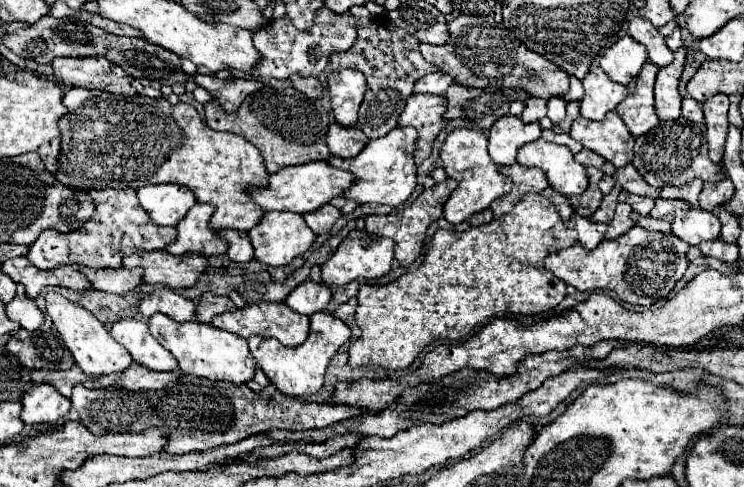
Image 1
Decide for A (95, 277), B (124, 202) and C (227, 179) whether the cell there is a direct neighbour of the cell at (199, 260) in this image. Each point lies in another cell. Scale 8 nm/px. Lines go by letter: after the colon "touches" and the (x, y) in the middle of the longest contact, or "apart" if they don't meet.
A: touches (143, 273)
B: touches (153, 250)
C: apart

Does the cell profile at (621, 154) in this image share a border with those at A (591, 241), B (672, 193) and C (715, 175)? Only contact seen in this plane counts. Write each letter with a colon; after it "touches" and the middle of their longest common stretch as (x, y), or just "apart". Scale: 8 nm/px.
A: apart
B: apart
C: touches (633, 149)

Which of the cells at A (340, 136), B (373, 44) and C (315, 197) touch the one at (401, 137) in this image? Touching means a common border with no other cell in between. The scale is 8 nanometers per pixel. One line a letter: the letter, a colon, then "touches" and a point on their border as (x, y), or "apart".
A: touches (351, 157)
B: touches (384, 135)
C: touches (345, 170)

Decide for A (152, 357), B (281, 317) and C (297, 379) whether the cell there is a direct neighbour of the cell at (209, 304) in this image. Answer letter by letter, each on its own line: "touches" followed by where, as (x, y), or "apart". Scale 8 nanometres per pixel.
A: apart
B: touches (222, 312)
C: apart

